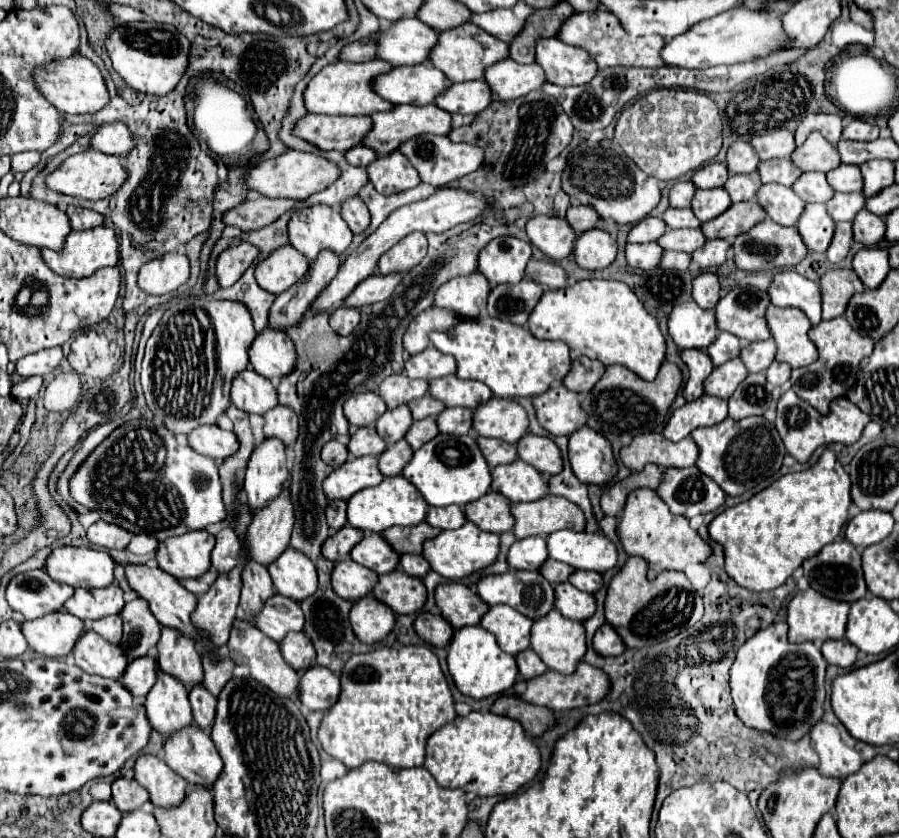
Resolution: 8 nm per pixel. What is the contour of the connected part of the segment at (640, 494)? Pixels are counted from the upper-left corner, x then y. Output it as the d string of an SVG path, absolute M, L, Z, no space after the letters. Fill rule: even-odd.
M639 488L629 494L617 534L629 556L641 556L649 562L649 580L655 580L663 570L685 570L687 564L705 562L711 556L711 546L689 526L689 520L671 514L651 488Z

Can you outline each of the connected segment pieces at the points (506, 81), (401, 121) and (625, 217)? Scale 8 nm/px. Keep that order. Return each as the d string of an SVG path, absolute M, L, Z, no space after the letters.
M507 58L485 70L485 80L499 100L513 100L539 90L547 80L537 64L517 64Z
M395 106L391 112L377 112L371 114L373 118L373 130L371 134L365 136L363 144L373 148L379 156L391 154L391 150L397 150L403 142L419 136L419 134L437 134L437 136L447 136L451 132L451 114L441 110L439 106Z
M607 140L607 142L595 144L595 146L585 146L585 148L579 146L579 148L575 148L569 154L569 162L567 162L567 168L563 172L561 182L563 182L563 190L573 200L599 210L599 216L603 220L613 218L619 224L635 224L631 228L631 232L629 232L627 242L637 242L637 244L657 242L667 230L667 224L661 218L649 216L649 212L653 208L657 208L657 204L661 200L659 182L655 178L647 176L621 150L621 146L615 140Z

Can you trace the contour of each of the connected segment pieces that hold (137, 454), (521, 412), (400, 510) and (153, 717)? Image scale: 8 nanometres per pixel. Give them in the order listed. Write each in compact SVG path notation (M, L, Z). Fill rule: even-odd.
M131 420L117 428L71 478L71 494L79 504L101 512L105 522L119 524L133 534L155 536L161 542L171 536L181 536L201 528L205 530L211 524L223 522L227 518L227 510L221 490L223 486L215 460L197 454L191 446L181 444L165 426L155 428L149 420Z
M491 398L479 406L473 414L473 428L479 436L499 438L509 444L517 444L527 434L529 418L523 406L507 398Z
M403 476L385 478L379 486L371 486L367 490L359 490L347 502L347 520L353 528L369 530L373 534L381 534L391 526L417 526L427 516L427 500L419 494L419 490Z
M165 672L157 674L157 682L147 694L147 718L161 736L171 736L193 724L187 690L181 682Z

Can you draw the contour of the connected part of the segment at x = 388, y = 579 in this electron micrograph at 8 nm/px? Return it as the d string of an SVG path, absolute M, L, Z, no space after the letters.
M397 568L391 574L379 576L373 596L385 602L395 614L413 614L425 604L427 590L419 578L413 578Z

